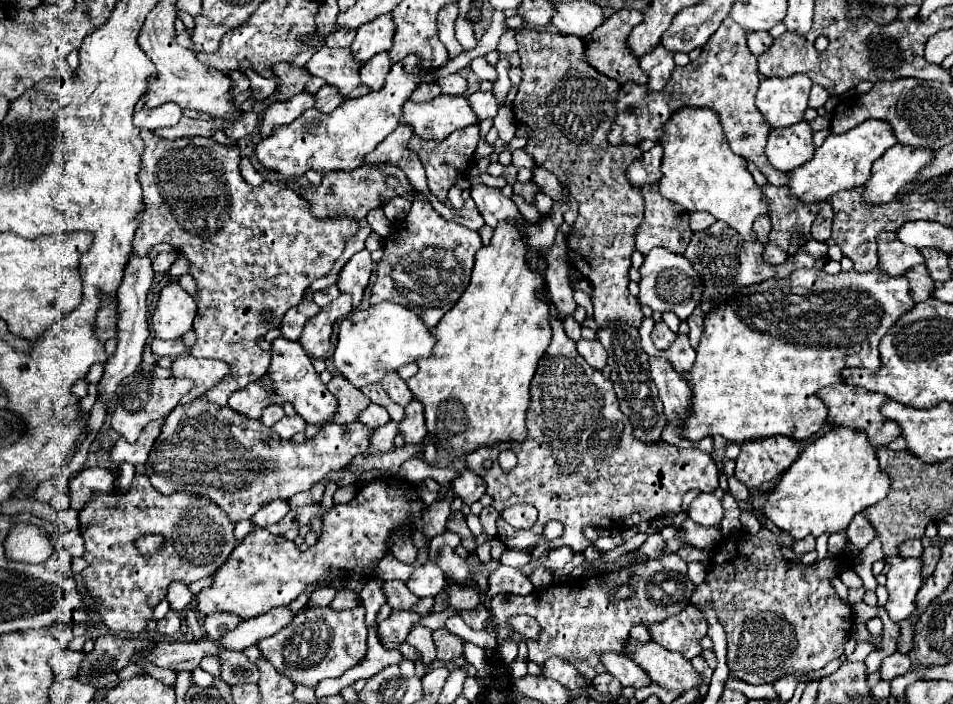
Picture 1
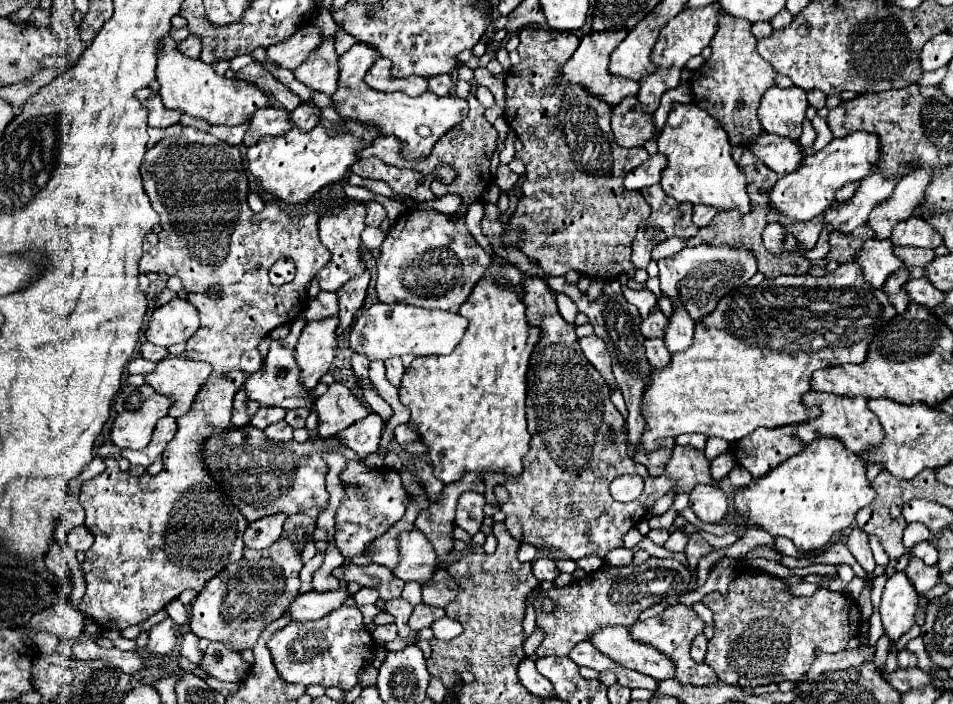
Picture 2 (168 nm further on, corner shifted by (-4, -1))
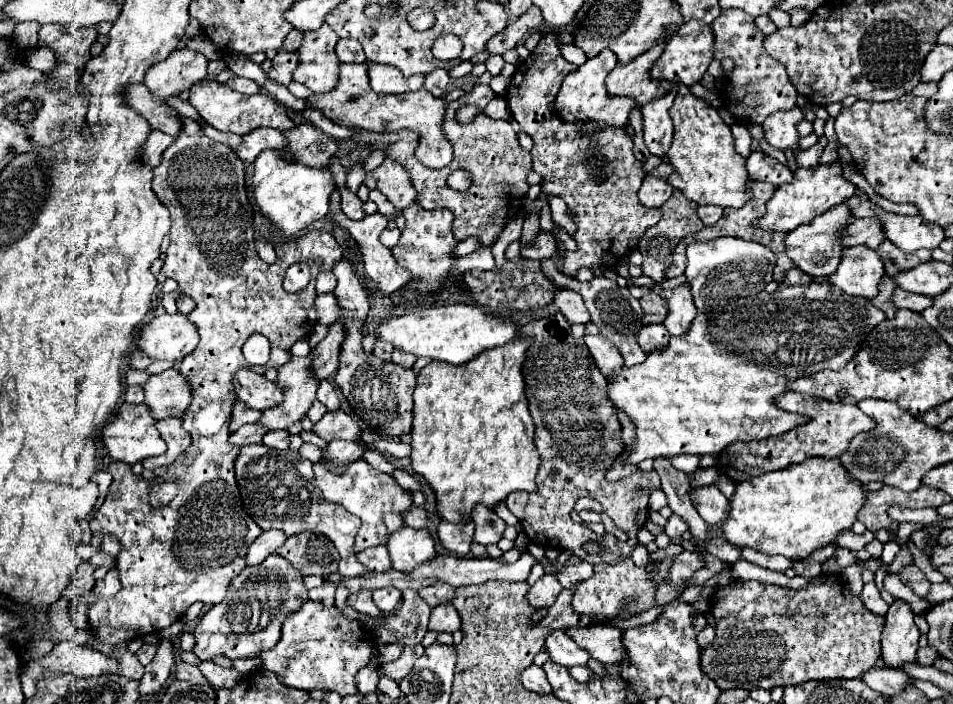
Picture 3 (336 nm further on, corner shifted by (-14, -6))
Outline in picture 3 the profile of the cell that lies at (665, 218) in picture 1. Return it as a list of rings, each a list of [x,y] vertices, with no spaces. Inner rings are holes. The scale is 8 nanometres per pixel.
[[[673,191],[673,195],[669,197],[669,201],[665,201],[661,209],[663,209],[661,221],[655,227],[647,229],[647,233],[643,235],[643,241],[639,243],[639,251],[643,253],[643,259],[645,259],[643,267],[641,267],[643,275],[651,277],[655,283],[659,283],[659,281],[665,279],[665,269],[671,265],[671,255],[673,255],[677,243],[685,235],[691,235],[691,233],[697,233],[697,231],[703,229],[703,223],[697,217],[697,203],[685,199],[683,193],[679,193],[679,191]]]

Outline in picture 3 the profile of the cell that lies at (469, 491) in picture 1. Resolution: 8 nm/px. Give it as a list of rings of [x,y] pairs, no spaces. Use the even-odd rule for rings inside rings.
[[[475,505],[475,513],[471,513],[471,519],[475,523],[475,535],[473,539],[481,545],[497,543],[503,537],[505,521],[495,515],[495,511],[487,509],[485,505]]]

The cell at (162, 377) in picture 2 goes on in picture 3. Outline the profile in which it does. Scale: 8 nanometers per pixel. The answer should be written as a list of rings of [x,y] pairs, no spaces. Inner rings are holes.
[[[177,369],[151,375],[143,389],[145,403],[151,407],[151,415],[157,421],[167,417],[183,419],[191,405],[191,385],[187,385],[187,379]]]

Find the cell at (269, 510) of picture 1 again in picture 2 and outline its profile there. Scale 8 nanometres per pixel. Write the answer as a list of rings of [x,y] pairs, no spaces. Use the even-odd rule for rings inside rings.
[[[265,516],[265,520],[249,524],[249,528],[243,534],[245,548],[255,548],[255,550],[269,548],[273,542],[279,540],[283,532],[283,522],[285,516]]]

